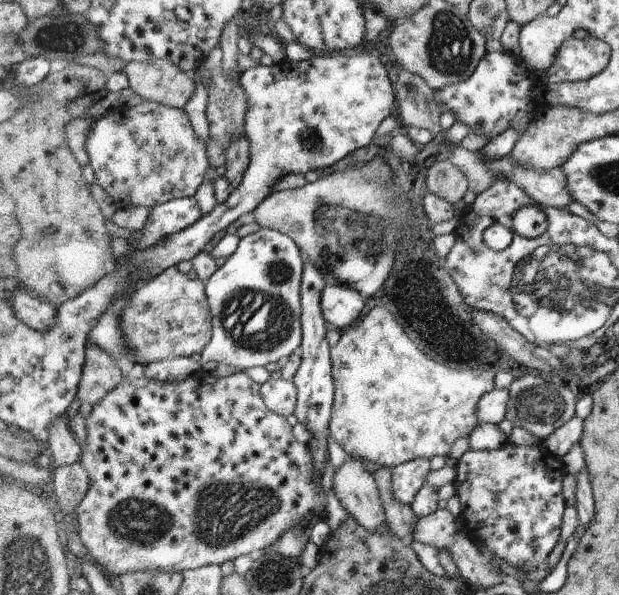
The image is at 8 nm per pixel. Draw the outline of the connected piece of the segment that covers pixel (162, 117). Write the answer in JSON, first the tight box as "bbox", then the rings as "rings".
{"bbox":[86,100,209,207],"rings":[[[146,100],[132,108],[113,109],[94,120],[86,142],[90,165],[100,184],[120,207],[154,207],[196,196],[209,169],[209,146],[197,135],[185,108]]]}

